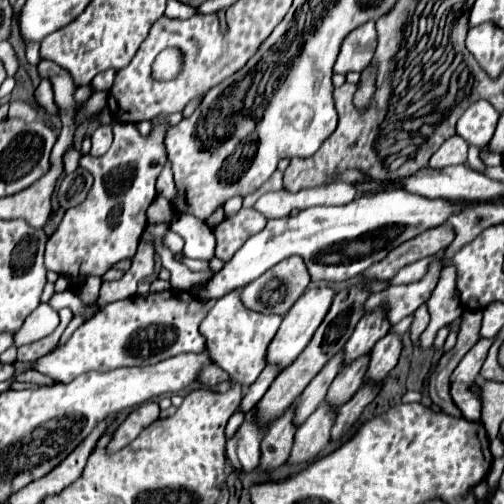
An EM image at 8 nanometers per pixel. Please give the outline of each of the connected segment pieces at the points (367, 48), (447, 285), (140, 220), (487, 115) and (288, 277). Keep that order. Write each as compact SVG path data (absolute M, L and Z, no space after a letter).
M369 20L367 24L353 30L349 34L349 38L345 38L333 70L339 74L347 74L351 70L363 72L363 68L371 62L371 58L375 54L375 46L377 46L375 22Z
M445 264L445 270L443 270L433 294L427 300L431 322L429 322L427 330L421 334L421 350L429 350L433 346L437 330L443 326L449 326L449 322L457 320L463 314L461 302L455 298L453 290L455 290L455 268L453 268L453 264Z
M159 114L151 120L151 132L147 136L141 136L139 130L135 128L135 124L115 124L113 126L113 134L115 140L109 148L107 154L93 158L93 156L81 156L79 166L89 170L95 178L95 184L91 186L85 202L81 202L75 208L69 208L61 220L61 224L57 226L55 234L49 238L47 242L47 250L45 250L45 266L47 270L53 270L57 274L63 274L71 280L71 286L79 286L89 274L99 274L103 276L115 262L119 260L133 260L137 246L139 246L139 238L145 230L147 218L145 212L149 208L149 204L155 200L155 182L163 170L163 166L167 164L167 148L165 148L165 134L169 130L169 122L167 122L167 114Z
M479 100L467 108L467 112L457 122L457 132L467 144L475 148L483 148L487 140L493 136L499 120L499 112L487 100Z
M289 256L275 264L257 282L241 290L241 300L247 308L261 314L285 314L295 300L305 292L309 272L301 256Z

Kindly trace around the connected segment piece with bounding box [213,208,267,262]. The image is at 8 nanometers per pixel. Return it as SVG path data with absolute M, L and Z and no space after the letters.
M241 208L235 216L225 218L213 228L217 238L215 256L227 262L245 244L245 240L257 234L265 224L267 218L255 208Z

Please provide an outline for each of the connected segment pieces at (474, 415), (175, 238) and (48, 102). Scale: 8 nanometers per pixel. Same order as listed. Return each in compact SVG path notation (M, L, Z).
M465 388L465 402L457 404L457 406L461 406L463 418L469 418L471 422L481 420L481 402L469 392L469 388Z
M169 228L167 234L163 236L163 246L169 248L171 252L179 252L179 250L183 250L183 238Z
M41 80L41 84L35 90L35 98L39 102L39 106L43 106L48 114L59 114L59 106L55 104L52 84L49 80Z

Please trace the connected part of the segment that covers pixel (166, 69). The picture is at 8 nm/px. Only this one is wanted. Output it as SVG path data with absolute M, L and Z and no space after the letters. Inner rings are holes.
M167 48L157 55L152 65L152 77L157 81L169 82L177 78L183 64L185 64L185 56L181 54L181 50Z

